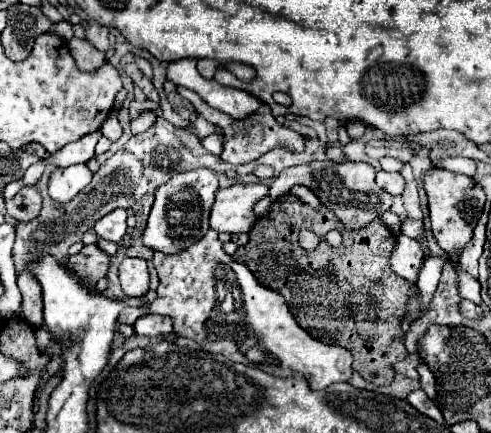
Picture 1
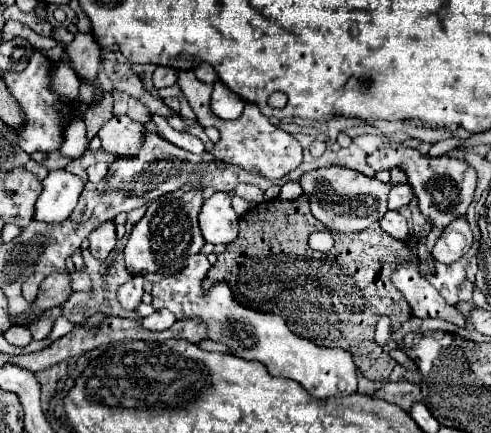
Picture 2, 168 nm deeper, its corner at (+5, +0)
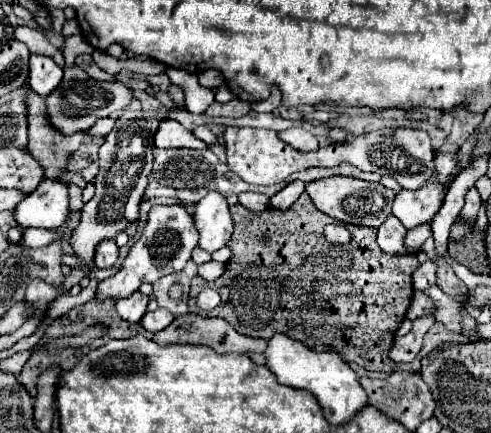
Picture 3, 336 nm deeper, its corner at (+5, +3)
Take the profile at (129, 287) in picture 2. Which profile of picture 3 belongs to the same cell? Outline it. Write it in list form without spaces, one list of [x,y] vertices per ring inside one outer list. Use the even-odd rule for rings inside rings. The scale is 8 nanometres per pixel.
[[[135,291],[133,295],[129,295],[129,299],[117,299],[115,309],[121,319],[129,323],[139,323],[147,311],[147,301],[149,301],[147,295],[143,295],[141,291]]]

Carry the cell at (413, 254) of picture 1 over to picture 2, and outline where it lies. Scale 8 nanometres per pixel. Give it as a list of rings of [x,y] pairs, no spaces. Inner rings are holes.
[[[411,256],[411,260],[405,266],[399,266],[399,270],[395,270],[393,284],[407,298],[413,316],[417,316],[421,320],[423,318],[441,318],[459,328],[465,328],[467,318],[455,306],[447,304],[443,300],[443,296],[419,274],[417,256]]]

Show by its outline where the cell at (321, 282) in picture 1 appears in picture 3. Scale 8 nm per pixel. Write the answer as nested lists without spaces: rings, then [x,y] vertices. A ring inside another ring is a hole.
[[[303,193],[303,195],[295,201],[295,205],[293,205],[291,209],[285,209],[285,211],[269,207],[269,209],[265,209],[265,211],[261,211],[261,213],[253,213],[253,211],[245,209],[243,205],[233,205],[233,207],[231,207],[231,215],[233,215],[235,231],[233,231],[233,237],[229,239],[227,247],[231,249],[233,255],[231,255],[231,259],[225,263],[225,273],[223,273],[219,279],[215,279],[215,281],[211,281],[211,283],[205,283],[205,279],[201,279],[201,277],[197,275],[197,277],[191,281],[191,291],[189,291],[189,311],[191,311],[191,313],[199,313],[199,311],[203,313],[203,309],[197,307],[197,295],[199,295],[205,287],[211,287],[211,289],[215,289],[215,291],[221,295],[221,303],[219,303],[219,307],[215,307],[213,311],[205,311],[203,315],[223,317],[231,327],[237,327],[237,331],[241,331],[243,335],[269,339],[269,337],[275,335],[275,333],[285,333],[285,335],[289,335],[291,339],[303,341],[303,343],[305,343],[309,349],[313,349],[313,351],[339,351],[341,357],[343,357],[349,365],[355,363],[355,365],[361,365],[361,367],[367,369],[367,371],[383,371],[383,373],[391,373],[391,371],[393,371],[395,363],[389,359],[387,351],[391,349],[395,331],[399,329],[401,321],[405,319],[407,307],[409,307],[409,303],[411,303],[411,295],[413,295],[413,281],[411,281],[411,277],[413,277],[413,271],[419,267],[417,255],[391,255],[391,253],[385,253],[385,251],[381,251],[381,247],[377,245],[377,229],[357,227],[357,225],[347,225],[347,229],[351,231],[351,237],[353,237],[351,243],[347,243],[347,245],[335,245],[335,243],[327,241],[325,235],[323,235],[323,229],[325,229],[325,225],[333,223],[333,219],[331,219],[329,215],[323,215],[323,213],[313,205],[313,201],[309,199],[307,193]]]

